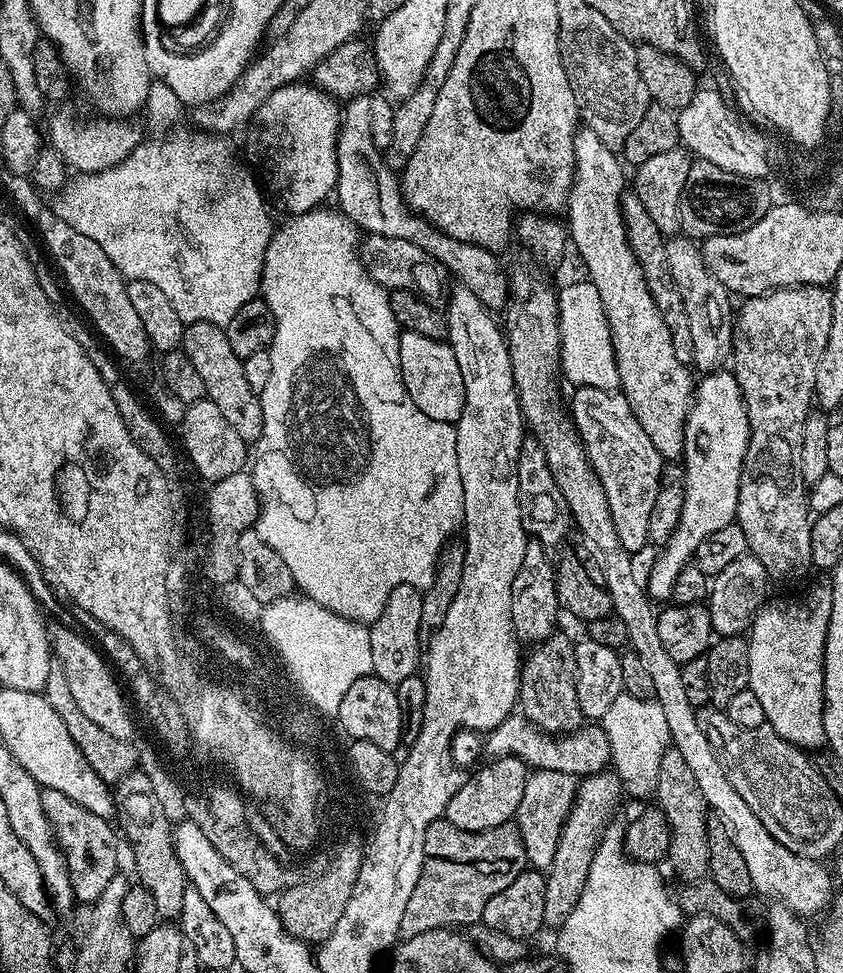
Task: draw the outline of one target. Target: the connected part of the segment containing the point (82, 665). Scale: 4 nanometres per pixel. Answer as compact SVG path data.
M60 626L50 636L55 659L59 667L64 669L66 680L70 682L70 694L74 694L78 710L82 710L82 714L86 714L90 722L102 726L102 730L106 730L106 734L114 734L114 738L131 741L132 716L128 713L128 704L124 701L115 678L112 677L113 669L109 661L98 651L97 645L87 644L78 633L79 631Z

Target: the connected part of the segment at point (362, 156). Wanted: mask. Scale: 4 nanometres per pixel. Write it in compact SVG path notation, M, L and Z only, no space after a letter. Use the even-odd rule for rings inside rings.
M356 96L343 105L340 118L340 133L336 139L338 178L335 199L340 199L339 211L368 234L382 234L386 238L402 238L414 242L423 252L448 267L453 277L461 276L463 287L474 290L489 310L503 309L510 300L510 280L500 273L497 253L468 244L434 227L423 216L417 216L404 200L400 190L400 176L388 167L381 153L375 147L373 131L370 128L370 106L368 96Z

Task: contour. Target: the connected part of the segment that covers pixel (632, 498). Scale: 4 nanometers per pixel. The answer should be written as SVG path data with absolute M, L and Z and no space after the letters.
M577 387L573 392L576 393L572 396L570 419L608 499L614 530L625 550L639 554L650 544L650 514L658 498L662 483L660 471L666 467L665 461L658 450L654 450L654 442L646 438L646 430L642 430L638 418L634 418L623 394L582 387Z

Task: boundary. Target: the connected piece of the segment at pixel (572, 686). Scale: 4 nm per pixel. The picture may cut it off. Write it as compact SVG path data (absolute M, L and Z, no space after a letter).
M557 630L523 657L520 666L520 695L518 708L526 719L549 734L565 734L581 727L584 715L578 706L576 689L576 645L573 637L563 636Z

